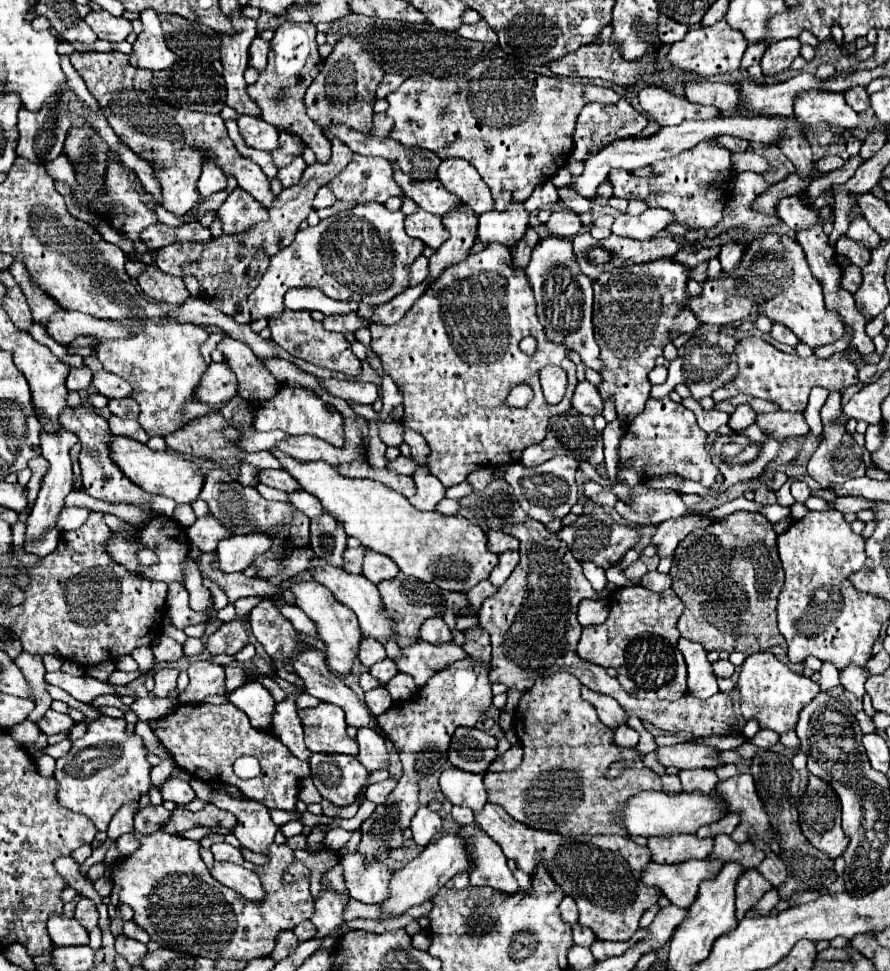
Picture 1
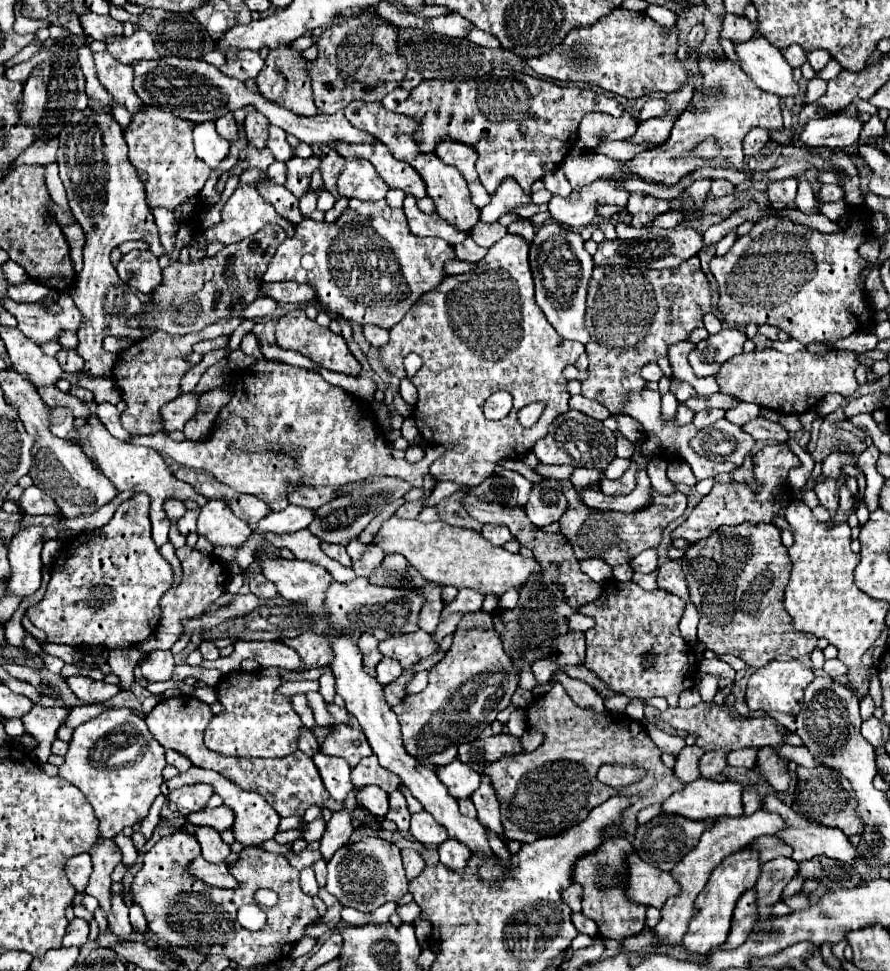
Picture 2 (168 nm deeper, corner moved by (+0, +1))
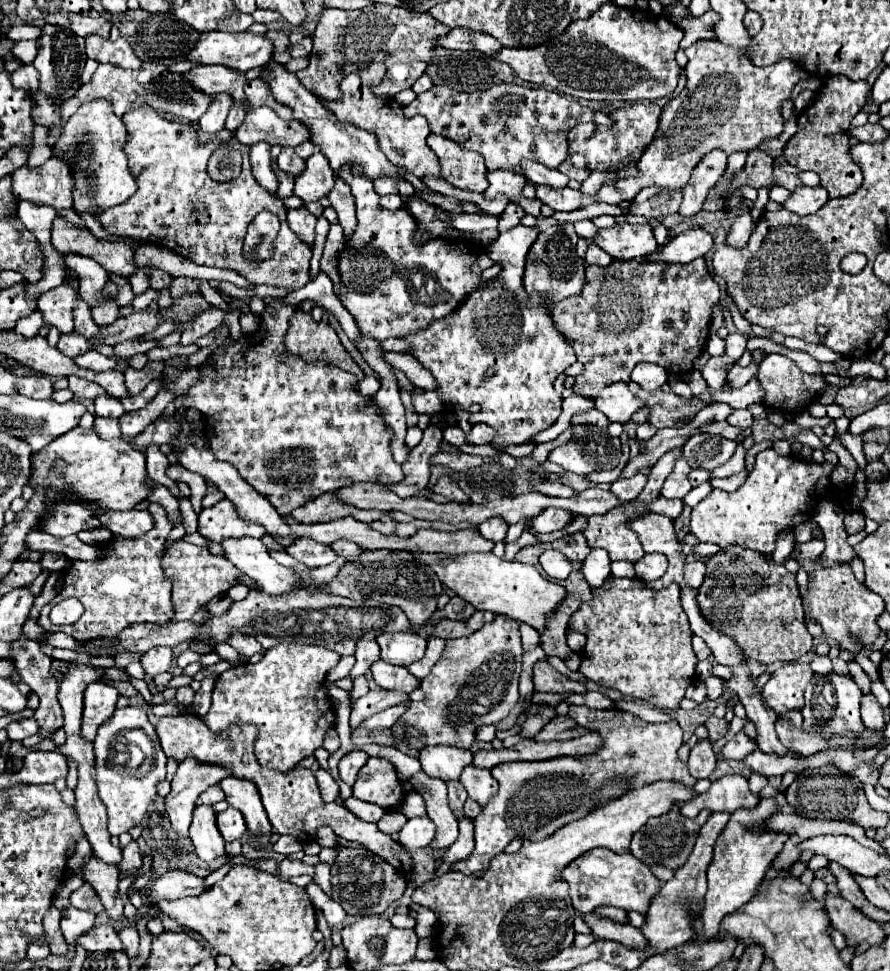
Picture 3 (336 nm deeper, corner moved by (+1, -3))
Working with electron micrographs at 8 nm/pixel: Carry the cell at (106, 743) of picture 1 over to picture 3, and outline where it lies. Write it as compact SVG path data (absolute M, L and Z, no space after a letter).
M141 707L115 709L95 737L95 783L109 815L109 833L121 835L149 817L149 805L157 797L157 785L165 779L167 757L159 749L155 727Z

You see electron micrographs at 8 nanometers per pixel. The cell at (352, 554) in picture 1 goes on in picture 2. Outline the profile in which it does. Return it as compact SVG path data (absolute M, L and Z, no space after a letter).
M322 541L320 547L324 549L324 553L326 553L328 557L336 559L336 561L342 563L344 567L350 567L350 565L352 565L352 561L350 561L350 557L348 557L348 553L346 553L346 549L344 549L342 545L324 545L324 541Z

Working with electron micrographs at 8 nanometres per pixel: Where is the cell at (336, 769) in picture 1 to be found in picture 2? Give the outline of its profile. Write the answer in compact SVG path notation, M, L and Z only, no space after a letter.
M316 753L314 763L322 775L324 787L336 801L344 801L350 791L354 791L350 781L350 767L340 757L330 757L324 753Z

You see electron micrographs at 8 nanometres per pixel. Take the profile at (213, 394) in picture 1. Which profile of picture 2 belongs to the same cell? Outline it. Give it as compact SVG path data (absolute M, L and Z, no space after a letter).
M186 393L176 397L176 401L164 405L164 409L160 409L160 419L164 421L164 433L182 431L186 421L196 413L198 399L200 397L194 393Z

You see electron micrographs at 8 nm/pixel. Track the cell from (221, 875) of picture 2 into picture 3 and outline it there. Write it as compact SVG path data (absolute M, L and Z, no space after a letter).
M173 869L163 873L153 885L147 887L149 895L155 897L167 897L167 899L179 899L187 895L201 895L209 887L205 887L205 877L199 877L189 871Z

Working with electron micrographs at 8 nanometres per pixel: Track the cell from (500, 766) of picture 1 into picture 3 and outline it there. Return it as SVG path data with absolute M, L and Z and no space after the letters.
M555 717L533 739L535 741L565 741L565 739L575 739L583 733L587 731L575 725L575 721L569 721L567 717Z

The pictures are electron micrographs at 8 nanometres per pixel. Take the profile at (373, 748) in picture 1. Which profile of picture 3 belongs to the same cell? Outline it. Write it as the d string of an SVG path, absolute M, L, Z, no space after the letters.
M369 757L369 761L361 767L353 785L353 795L361 801L377 803L383 809L395 807L405 799L391 761L377 757Z

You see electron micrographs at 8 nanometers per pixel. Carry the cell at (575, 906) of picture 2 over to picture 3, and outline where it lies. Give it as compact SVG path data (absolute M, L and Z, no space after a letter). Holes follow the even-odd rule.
M609 849L587 851L583 857L577 857L573 863L569 863L559 879L567 879L569 897L577 913L591 913L599 905L613 905L625 911L647 915L651 899L661 891L661 881L645 863L635 859L631 853L619 855ZM639 885L643 885L643 889L639 889Z

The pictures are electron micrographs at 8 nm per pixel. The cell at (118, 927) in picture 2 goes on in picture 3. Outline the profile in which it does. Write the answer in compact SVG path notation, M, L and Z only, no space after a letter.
M93 857L91 861L85 863L85 879L97 891L97 895L103 901L105 911L111 917L111 921L119 923L123 919L123 899L121 899L119 889L117 889L117 883L119 883L117 867L115 865L103 865L103 863L95 861L95 857Z

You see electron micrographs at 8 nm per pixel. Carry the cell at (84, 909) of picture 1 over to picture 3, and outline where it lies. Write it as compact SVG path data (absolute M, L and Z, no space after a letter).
M83 883L77 891L73 891L69 899L71 899L71 905L77 907L77 909L91 911L91 913L95 913L95 915L103 911L103 905L101 905L97 893L95 893L89 885L85 885L85 883Z

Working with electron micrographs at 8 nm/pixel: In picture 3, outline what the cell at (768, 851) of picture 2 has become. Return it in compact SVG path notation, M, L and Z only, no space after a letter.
M789 837L787 839L787 843L785 843L785 847L783 847L783 851L775 857L775 861L771 863L771 867L775 867L775 869L785 869L785 867L791 867L795 861L799 861L799 849L795 849L795 845L799 843L801 839L799 837Z

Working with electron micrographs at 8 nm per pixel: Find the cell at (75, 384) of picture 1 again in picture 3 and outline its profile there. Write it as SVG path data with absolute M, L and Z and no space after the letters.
M69 333L69 335L61 335L59 343L57 343L57 349L67 355L69 359L75 359L77 355L83 355L89 351L89 343L83 335L79 333Z

